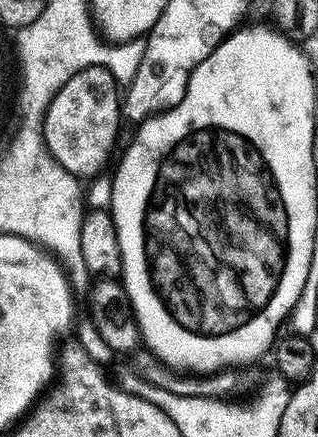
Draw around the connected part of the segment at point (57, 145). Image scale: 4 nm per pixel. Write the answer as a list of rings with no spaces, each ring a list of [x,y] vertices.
[[[106,65],[86,67],[56,92],[45,114],[45,141],[55,159],[77,179],[92,177],[108,165],[122,126],[122,97],[116,94],[113,70]]]

